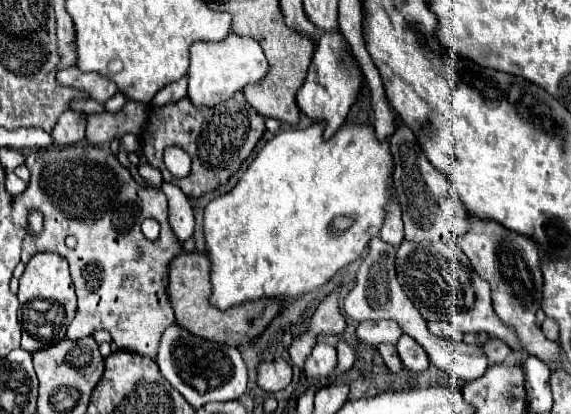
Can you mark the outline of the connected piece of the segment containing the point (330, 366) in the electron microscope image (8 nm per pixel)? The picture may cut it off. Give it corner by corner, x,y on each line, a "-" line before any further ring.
318,342
304,364
304,374
308,378
330,378
336,372
336,366
338,366
338,358
334,346
326,342

